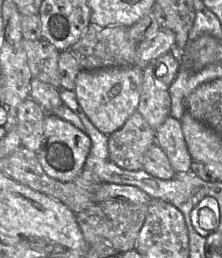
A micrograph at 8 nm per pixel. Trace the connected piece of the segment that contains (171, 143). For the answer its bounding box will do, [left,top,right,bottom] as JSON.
[155,116,193,173]

